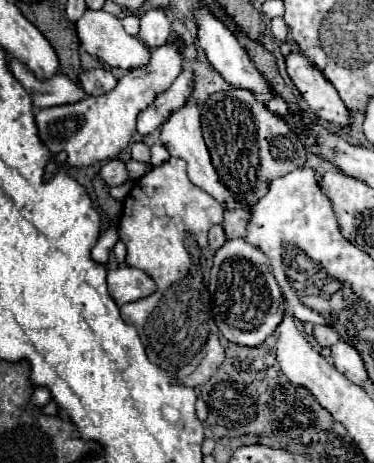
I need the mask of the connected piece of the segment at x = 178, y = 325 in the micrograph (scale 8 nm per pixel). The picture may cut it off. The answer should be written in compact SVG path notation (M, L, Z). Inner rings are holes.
M169 158L165 164L151 168L145 176L135 180L131 194L123 202L123 214L119 220L119 238L127 246L125 262L143 270L157 286L151 296L119 306L121 318L125 324L137 328L147 358L161 370L169 372L175 384L191 388L203 386L225 360L225 350L217 336L219 328L211 316L211 298L207 292L209 268L213 266L213 252L207 244L207 232L213 224L221 224L221 220L223 206L189 180L187 164L181 158Z

